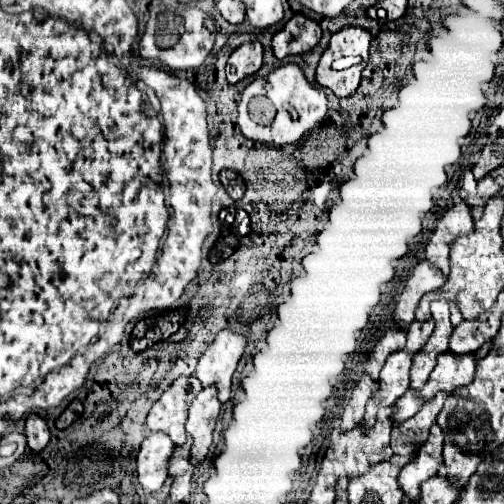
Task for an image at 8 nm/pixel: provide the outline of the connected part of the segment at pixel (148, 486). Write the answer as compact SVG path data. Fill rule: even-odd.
M150 433L142 441L140 451L136 455L138 461L136 475L138 475L138 483L146 493L156 493L162 487L164 479L168 477L166 469L172 451L174 451L174 443L172 439L168 439L168 435Z

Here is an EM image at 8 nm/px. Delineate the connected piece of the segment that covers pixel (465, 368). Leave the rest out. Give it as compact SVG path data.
M440 355L438 365L434 367L430 381L432 381L432 397L438 391L452 393L458 387L472 383L476 369L474 355Z

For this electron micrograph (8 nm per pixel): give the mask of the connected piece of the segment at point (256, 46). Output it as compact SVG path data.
M260 41L240 45L238 49L234 49L234 53L230 55L228 65L226 65L228 83L236 85L242 79L246 79L248 75L254 75L260 67L262 67L262 45L260 45Z

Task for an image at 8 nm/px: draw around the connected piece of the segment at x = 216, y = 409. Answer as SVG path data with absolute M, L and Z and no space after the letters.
M216 387L202 389L190 407L190 415L186 421L186 433L194 441L192 451L190 451L190 461L194 467L198 467L206 459L208 447L212 445L212 433L214 433L216 419L220 413L220 405L222 405L216 393L218 393Z

